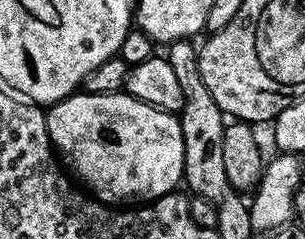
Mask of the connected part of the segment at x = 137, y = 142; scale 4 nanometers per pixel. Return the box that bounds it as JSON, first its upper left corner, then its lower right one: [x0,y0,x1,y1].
[45,92,183,204]

